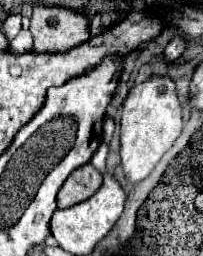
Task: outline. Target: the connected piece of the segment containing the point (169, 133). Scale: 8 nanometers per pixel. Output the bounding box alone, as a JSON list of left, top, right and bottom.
[120,75,182,183]

